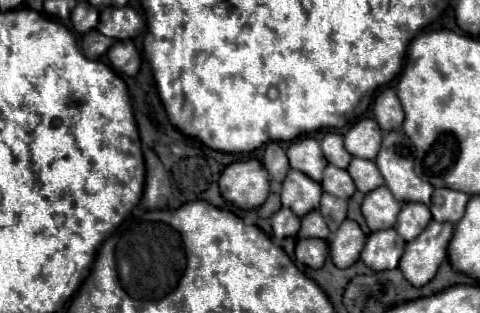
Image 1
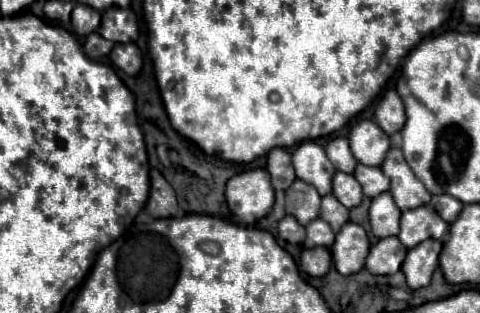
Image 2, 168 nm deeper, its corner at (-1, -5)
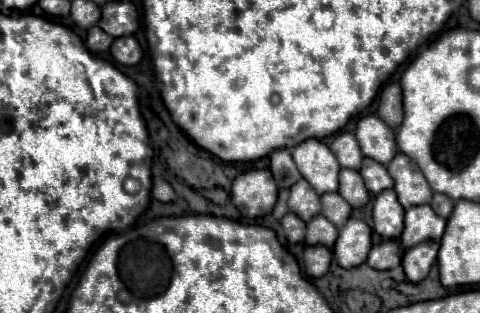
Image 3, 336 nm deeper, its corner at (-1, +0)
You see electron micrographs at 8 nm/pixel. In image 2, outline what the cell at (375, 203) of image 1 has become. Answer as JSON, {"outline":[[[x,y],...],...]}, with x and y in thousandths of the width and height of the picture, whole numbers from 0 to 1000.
{"outline":[[[794,617],[790,629],[781,629],[773,642],[769,706],[773,706],[773,744],[785,764],[827,751],[831,744],[831,700],[835,700],[835,674],[810,617]]]}

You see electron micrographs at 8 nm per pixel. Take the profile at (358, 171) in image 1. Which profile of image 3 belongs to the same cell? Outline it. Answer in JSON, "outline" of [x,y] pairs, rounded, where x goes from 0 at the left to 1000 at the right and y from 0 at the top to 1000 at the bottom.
{"outline":[[[760,505],[756,511],[756,530],[752,530],[752,562],[760,575],[760,594],[773,620],[790,620],[806,601],[819,601],[815,588],[815,562],[806,550],[806,537],[798,524],[790,524],[785,511],[773,511],[773,505]]]}

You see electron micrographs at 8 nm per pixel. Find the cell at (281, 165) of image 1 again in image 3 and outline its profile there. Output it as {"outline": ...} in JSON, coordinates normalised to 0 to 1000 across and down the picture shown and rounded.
{"outline":[[[598,473],[573,479],[565,492],[565,556],[573,562],[573,581],[581,588],[581,601],[606,601],[627,569],[606,505],[606,486]]]}

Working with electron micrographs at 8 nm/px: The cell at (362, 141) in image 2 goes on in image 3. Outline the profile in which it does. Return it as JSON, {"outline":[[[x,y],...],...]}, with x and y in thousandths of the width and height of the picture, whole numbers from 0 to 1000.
{"outline":[[[781,364],[756,371],[744,390],[744,454],[752,466],[752,486],[765,505],[777,505],[794,524],[810,524],[819,498],[827,492],[827,460],[823,460],[823,422]]]}

